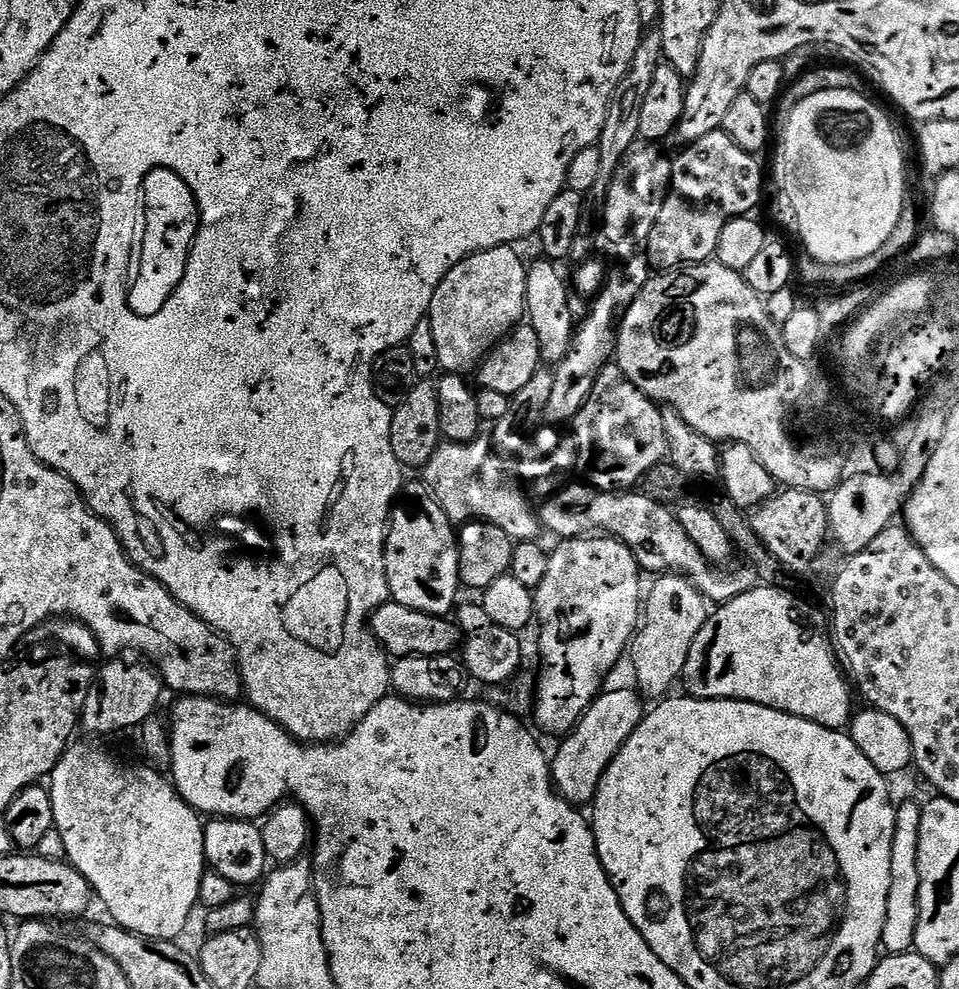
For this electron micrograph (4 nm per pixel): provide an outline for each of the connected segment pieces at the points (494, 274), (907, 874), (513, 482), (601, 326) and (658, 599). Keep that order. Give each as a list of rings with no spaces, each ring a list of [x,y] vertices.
[[[498,246],[474,254],[434,290],[427,320],[434,330],[434,346],[438,349],[438,362],[448,374],[469,374],[479,369],[483,359],[525,319],[526,260],[512,246]]]
[[[908,800],[896,810],[894,846],[890,850],[890,894],[886,902],[886,922],[880,943],[888,954],[913,951],[918,930],[920,875],[918,874],[918,834],[922,826],[922,808]]]
[[[477,438],[469,444],[441,443],[440,449],[430,458],[426,475],[431,495],[446,510],[446,514],[452,519],[453,525],[463,526],[469,522],[487,522],[506,530],[513,542],[536,542],[541,539],[542,529],[540,518],[535,507],[528,505],[524,497],[521,481],[515,475],[512,476],[504,469],[505,457],[501,456],[487,439]]]
[[[647,255],[632,256],[625,264],[607,273],[604,287],[596,294],[592,303],[592,313],[585,320],[577,323],[572,333],[572,345],[566,358],[560,360],[554,368],[554,387],[550,402],[544,411],[544,419],[552,426],[568,426],[575,420],[578,410],[586,406],[586,398],[590,398],[590,390],[594,390],[594,382],[598,382],[598,374],[613,363],[616,355],[616,339],[620,333],[620,322],[626,310],[642,294],[646,282],[650,279],[650,265]]]
[[[664,574],[657,580],[656,589],[647,593],[646,619],[630,645],[630,657],[639,691],[645,697],[664,698],[673,691],[672,683],[683,677],[690,650],[710,615],[710,604],[686,576]]]

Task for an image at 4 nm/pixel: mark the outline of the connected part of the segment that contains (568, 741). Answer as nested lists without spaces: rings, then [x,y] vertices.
[[[635,687],[616,688],[613,692],[601,691],[596,701],[588,707],[575,729],[563,737],[556,756],[551,757],[553,785],[563,799],[577,806],[591,805],[596,799],[596,791],[604,778],[612,760],[622,750],[622,746],[634,734],[646,715],[645,701]]]

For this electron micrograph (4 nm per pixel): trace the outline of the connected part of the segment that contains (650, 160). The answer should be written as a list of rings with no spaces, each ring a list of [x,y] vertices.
[[[637,142],[626,150],[626,158],[612,176],[606,206],[602,213],[604,236],[612,244],[640,244],[647,241],[658,214],[668,197],[668,188],[672,184],[672,160],[656,142]]]

